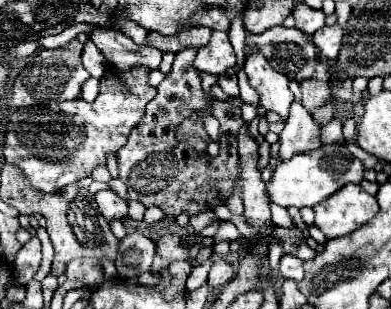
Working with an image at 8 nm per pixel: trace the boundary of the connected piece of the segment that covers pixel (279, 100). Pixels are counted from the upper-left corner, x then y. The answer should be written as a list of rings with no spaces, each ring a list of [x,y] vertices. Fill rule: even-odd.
[[[253,50],[245,56],[245,72],[249,76],[249,84],[261,94],[261,106],[287,118],[289,108],[293,104],[289,78],[275,72],[267,58],[259,54],[259,50]]]

